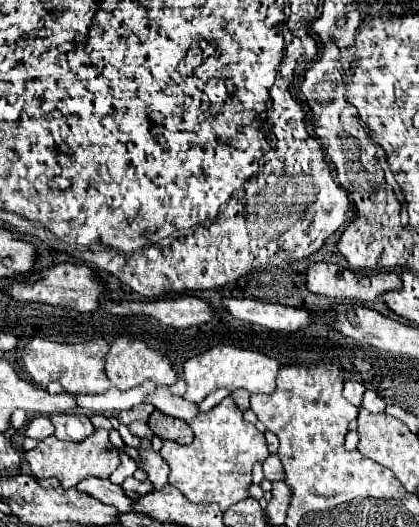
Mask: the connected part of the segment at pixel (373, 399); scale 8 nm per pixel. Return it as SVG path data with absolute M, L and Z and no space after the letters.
M368 390L368 392L364 394L364 402L362 402L362 406L366 406L368 412L374 412L374 414L384 412L384 408L386 408L384 400L382 400L376 392L372 392L372 390Z

